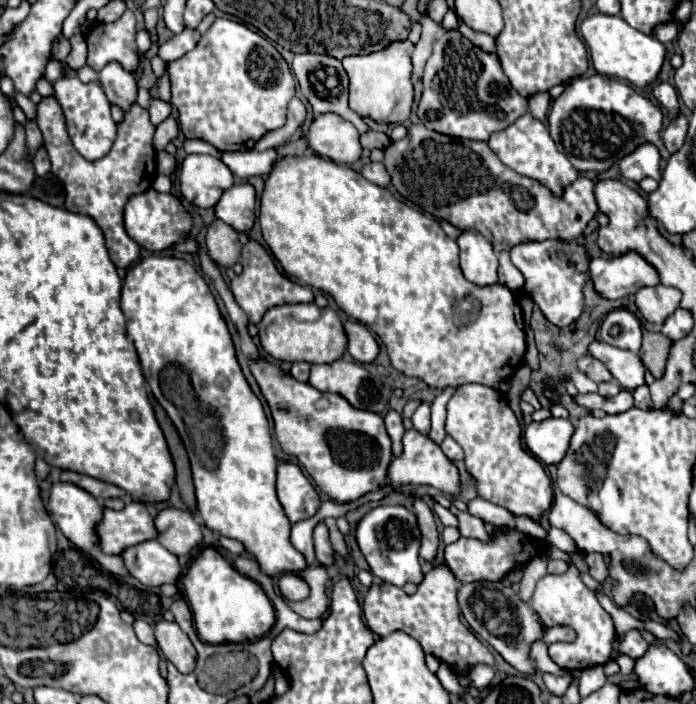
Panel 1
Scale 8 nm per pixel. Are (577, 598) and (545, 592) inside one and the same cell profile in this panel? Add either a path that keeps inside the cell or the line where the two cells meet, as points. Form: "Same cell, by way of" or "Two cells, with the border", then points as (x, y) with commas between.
Same cell, by way of (561, 592)

